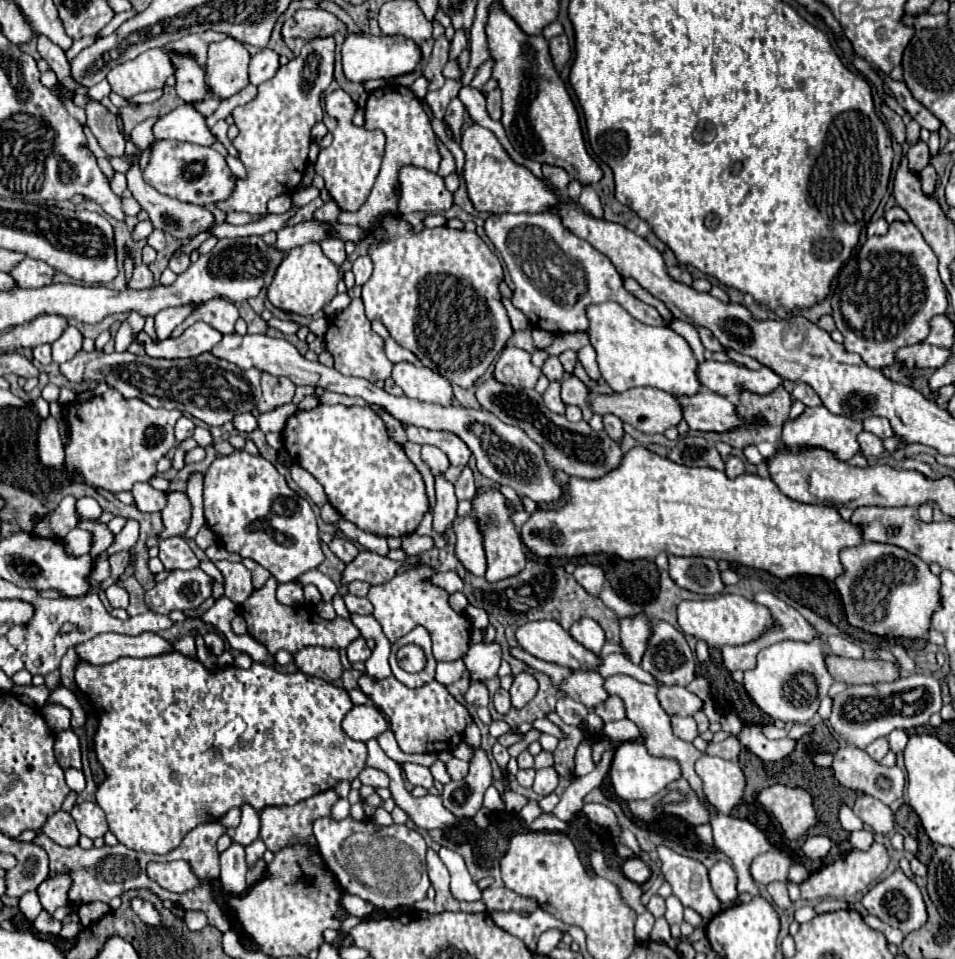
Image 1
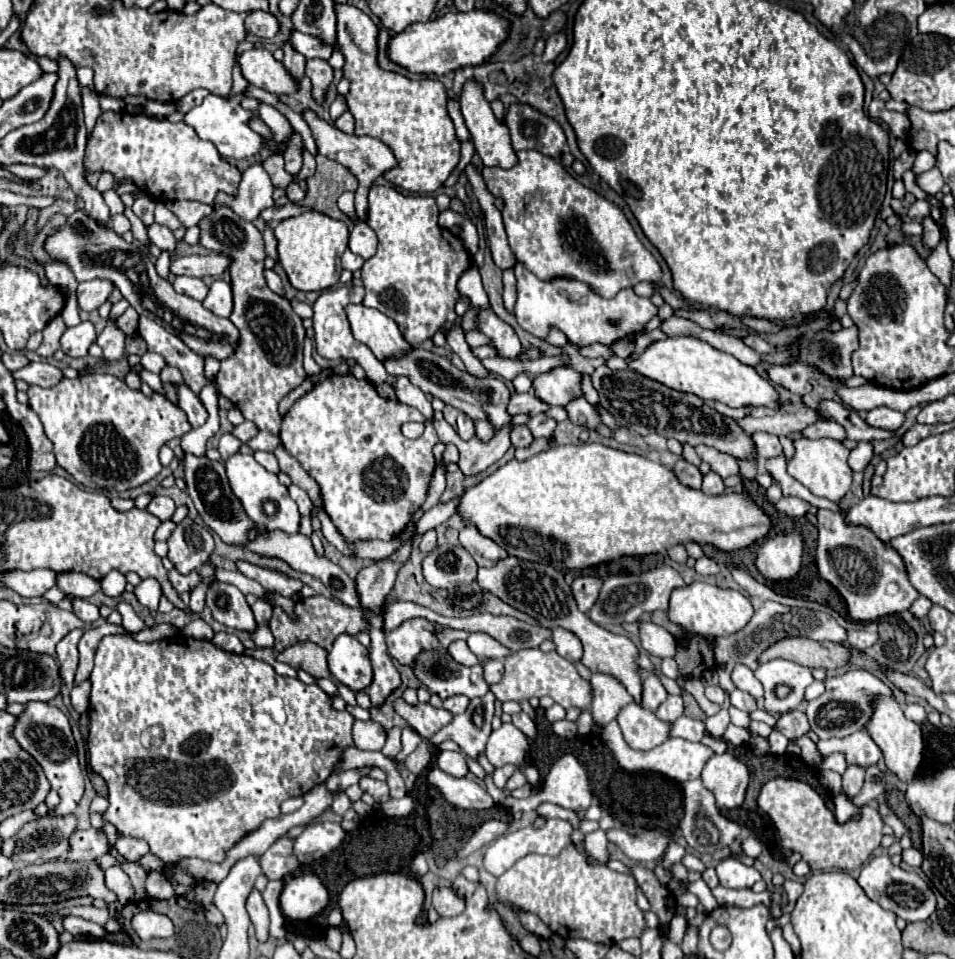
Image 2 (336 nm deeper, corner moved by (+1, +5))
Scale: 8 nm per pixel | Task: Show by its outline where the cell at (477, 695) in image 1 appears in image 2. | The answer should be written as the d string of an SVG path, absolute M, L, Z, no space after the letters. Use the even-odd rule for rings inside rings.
M454 695L454 697L448 697L448 699L444 701L444 707L446 707L448 711L452 711L454 715L458 715L458 713L464 713L464 711L466 711L468 703L470 703L470 699L468 699L466 695Z

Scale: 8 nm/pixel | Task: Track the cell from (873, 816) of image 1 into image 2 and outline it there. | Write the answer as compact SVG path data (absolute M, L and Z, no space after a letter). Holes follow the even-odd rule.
M848 765L846 773L842 775L842 787L848 793L848 797L856 797L864 785L864 767Z

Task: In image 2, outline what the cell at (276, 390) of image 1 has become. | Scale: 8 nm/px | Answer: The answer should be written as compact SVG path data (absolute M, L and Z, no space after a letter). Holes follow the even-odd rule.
M218 207L198 223L198 229L202 247L232 255L232 267L228 271L232 277L234 311L230 319L242 335L236 355L222 361L216 377L218 391L222 397L230 399L248 421L254 421L260 431L278 433L282 421L278 413L280 399L306 379L306 371L302 367L302 319L292 311L288 299L268 289L262 275L266 257L264 239L250 221L244 221L228 207Z

